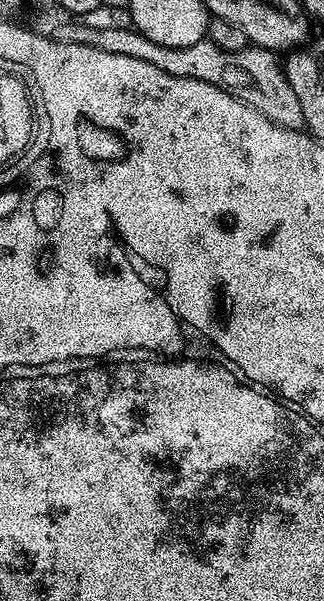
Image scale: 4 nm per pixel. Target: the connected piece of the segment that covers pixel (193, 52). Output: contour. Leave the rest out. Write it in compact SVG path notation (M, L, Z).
M69 20L55 27L54 37L65 44L85 44L89 48L101 48L101 52L113 52L117 56L133 56L133 60L145 60L145 64L157 64L161 72L169 72L169 76L181 76L193 80L205 80L205 84L220 86L229 91L234 98L239 98L245 104L257 108L273 124L290 130L303 130L305 127L305 112L301 112L301 103L289 88L287 73L283 71L283 62L278 58L274 50L260 50L258 48L242 48L236 51L223 50L216 43L208 40L193 44L189 48L165 48L161 44L153 44L153 40L145 40L133 28L89 28L81 20Z

